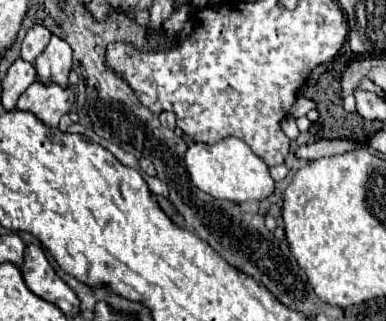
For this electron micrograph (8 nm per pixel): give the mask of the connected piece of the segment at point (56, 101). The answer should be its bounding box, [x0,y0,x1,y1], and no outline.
[17,82,75,128]

